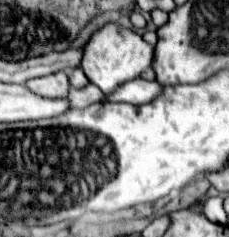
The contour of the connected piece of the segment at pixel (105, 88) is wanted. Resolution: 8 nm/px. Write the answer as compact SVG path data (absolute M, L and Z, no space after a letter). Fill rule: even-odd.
M108 22L100 30L96 30L82 48L80 68L84 70L84 74L92 84L96 84L104 94L110 94L116 90L116 86L138 78L146 68L152 66L152 60L154 60L154 46L144 42L138 32L124 28L116 22Z

